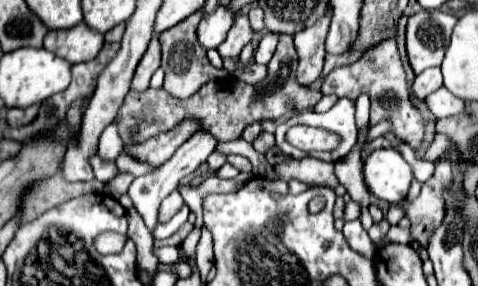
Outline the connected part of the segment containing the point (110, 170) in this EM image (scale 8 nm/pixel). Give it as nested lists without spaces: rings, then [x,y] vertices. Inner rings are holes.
[[[96,153],[94,157],[90,157],[90,165],[92,165],[92,169],[94,169],[96,179],[102,181],[102,183],[108,183],[108,181],[118,173],[114,161],[104,161],[98,153]]]

